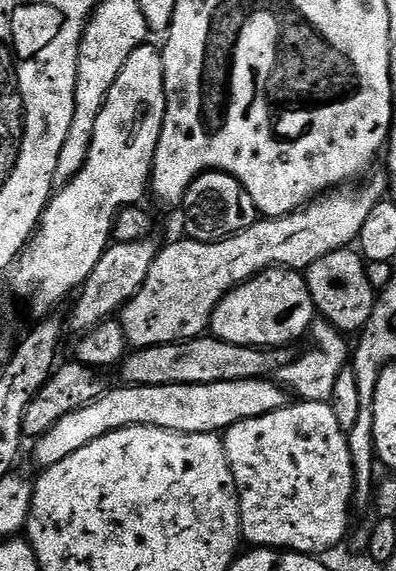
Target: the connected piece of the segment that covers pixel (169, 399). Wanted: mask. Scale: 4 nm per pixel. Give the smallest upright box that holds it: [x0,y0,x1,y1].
[33,378,287,468]

